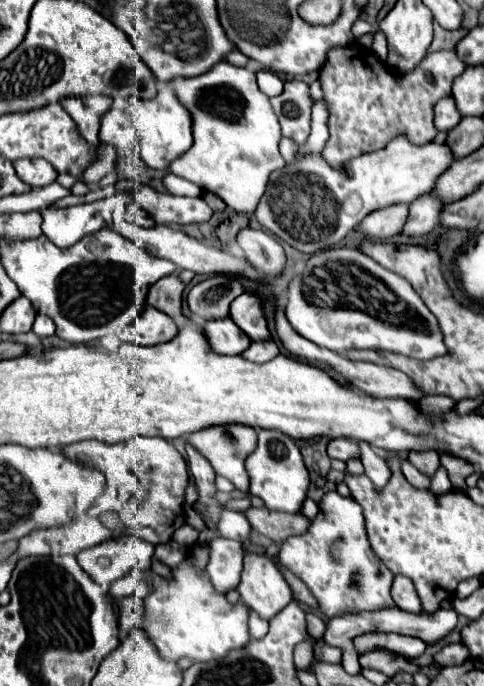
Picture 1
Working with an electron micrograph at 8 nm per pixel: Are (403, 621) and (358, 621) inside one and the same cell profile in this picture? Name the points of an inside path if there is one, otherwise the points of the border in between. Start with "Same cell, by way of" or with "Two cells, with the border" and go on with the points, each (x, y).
Same cell, by way of (380, 618)

